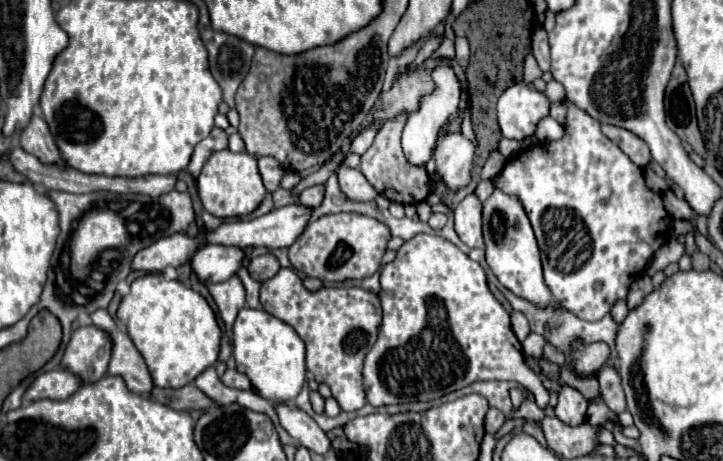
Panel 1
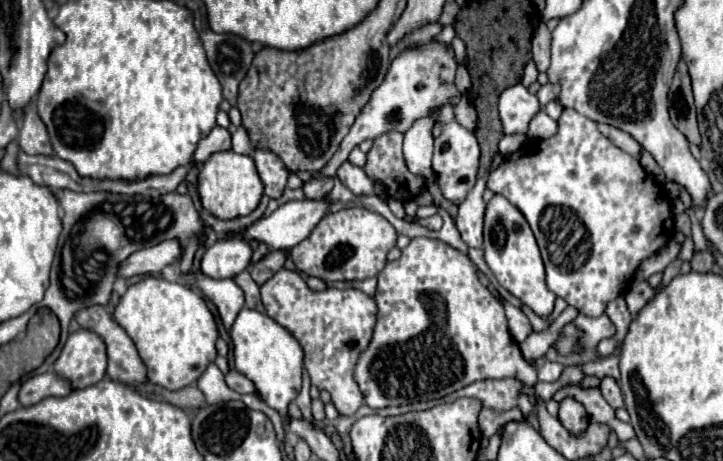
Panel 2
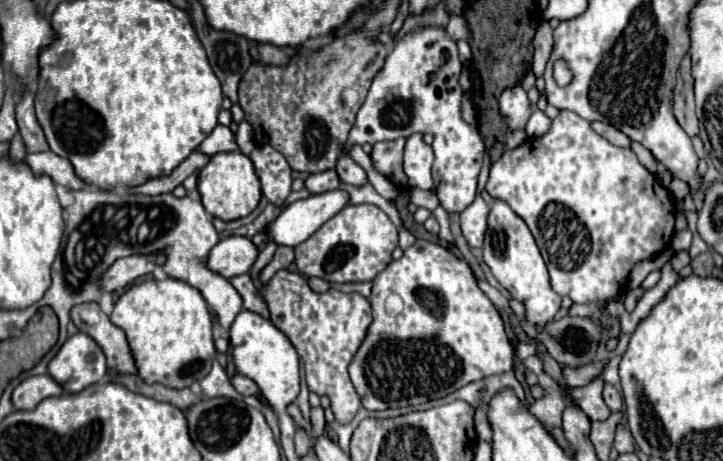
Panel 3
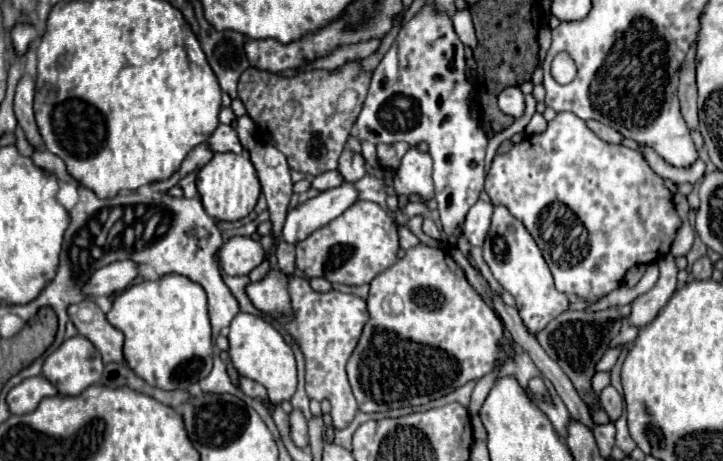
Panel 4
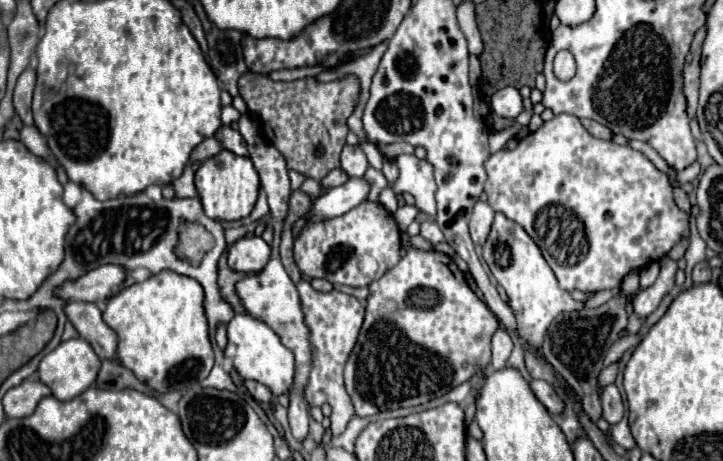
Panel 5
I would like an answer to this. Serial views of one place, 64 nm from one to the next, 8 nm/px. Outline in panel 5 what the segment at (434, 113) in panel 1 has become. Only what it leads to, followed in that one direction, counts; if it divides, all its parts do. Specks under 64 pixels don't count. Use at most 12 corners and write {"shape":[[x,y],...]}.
{"shape":[[414,154],[396,156],[394,192],[410,192],[414,206],[436,216],[432,166]]}

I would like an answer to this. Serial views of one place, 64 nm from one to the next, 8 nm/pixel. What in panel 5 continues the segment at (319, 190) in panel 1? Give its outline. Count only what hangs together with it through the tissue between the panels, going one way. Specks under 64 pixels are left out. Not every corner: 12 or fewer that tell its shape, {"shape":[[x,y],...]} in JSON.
{"shape":[[336,168],[322,180],[324,188],[344,184],[348,180],[342,168]]}

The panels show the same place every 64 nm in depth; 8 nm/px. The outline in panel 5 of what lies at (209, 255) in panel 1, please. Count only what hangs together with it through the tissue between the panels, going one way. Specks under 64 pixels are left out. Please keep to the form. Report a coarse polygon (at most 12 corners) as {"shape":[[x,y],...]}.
{"shape":[[260,236],[230,246],[228,264],[238,272],[260,272],[272,256]]}

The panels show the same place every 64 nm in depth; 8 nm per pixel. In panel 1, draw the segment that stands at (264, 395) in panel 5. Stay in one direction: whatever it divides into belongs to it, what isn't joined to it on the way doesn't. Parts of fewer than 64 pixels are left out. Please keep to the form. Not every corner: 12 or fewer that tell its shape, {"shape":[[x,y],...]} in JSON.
{"shape":[[222,376],[222,382],[236,390],[250,390],[246,376]]}

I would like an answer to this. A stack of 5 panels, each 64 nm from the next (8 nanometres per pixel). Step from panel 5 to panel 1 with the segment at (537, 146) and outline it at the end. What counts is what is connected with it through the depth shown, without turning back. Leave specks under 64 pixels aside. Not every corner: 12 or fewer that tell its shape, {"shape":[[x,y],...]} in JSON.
{"shape":[[566,102],[494,186],[544,280],[600,320],[668,240],[644,170]]}

